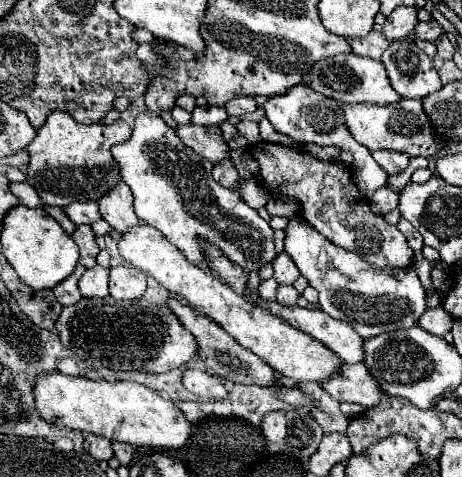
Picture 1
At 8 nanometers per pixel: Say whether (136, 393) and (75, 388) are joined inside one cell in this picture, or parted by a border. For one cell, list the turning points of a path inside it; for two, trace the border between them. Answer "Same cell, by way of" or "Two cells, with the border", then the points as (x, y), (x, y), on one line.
Same cell, by way of (107, 399)

